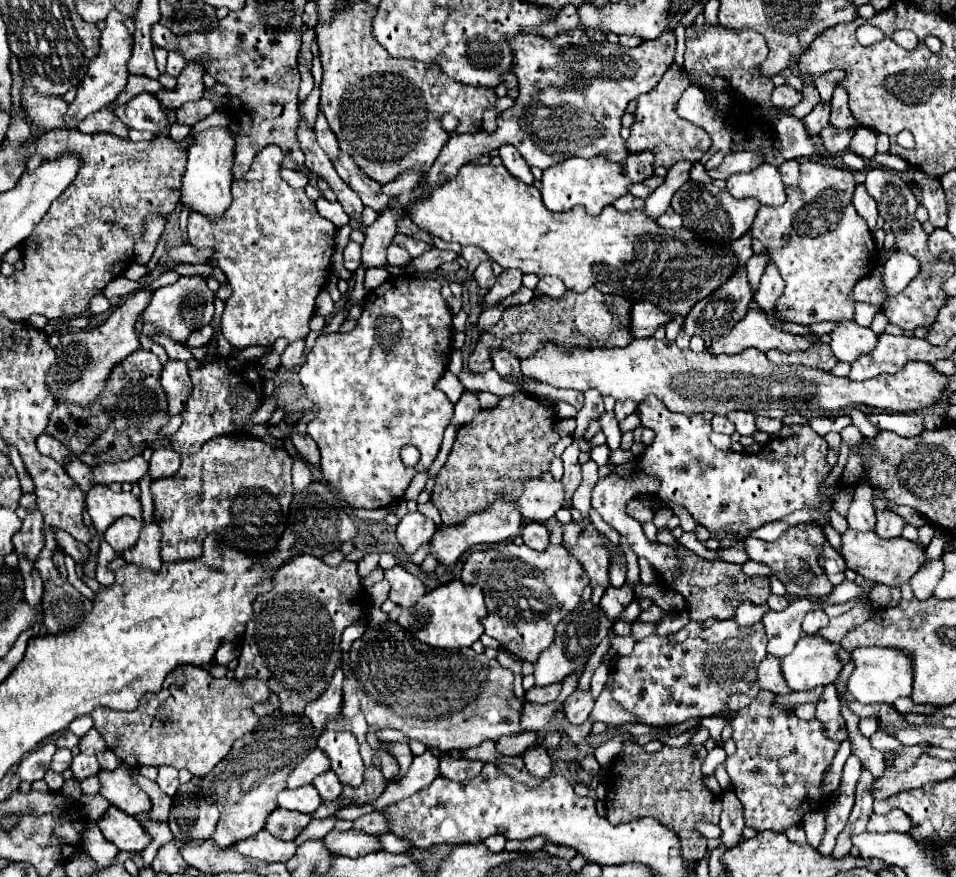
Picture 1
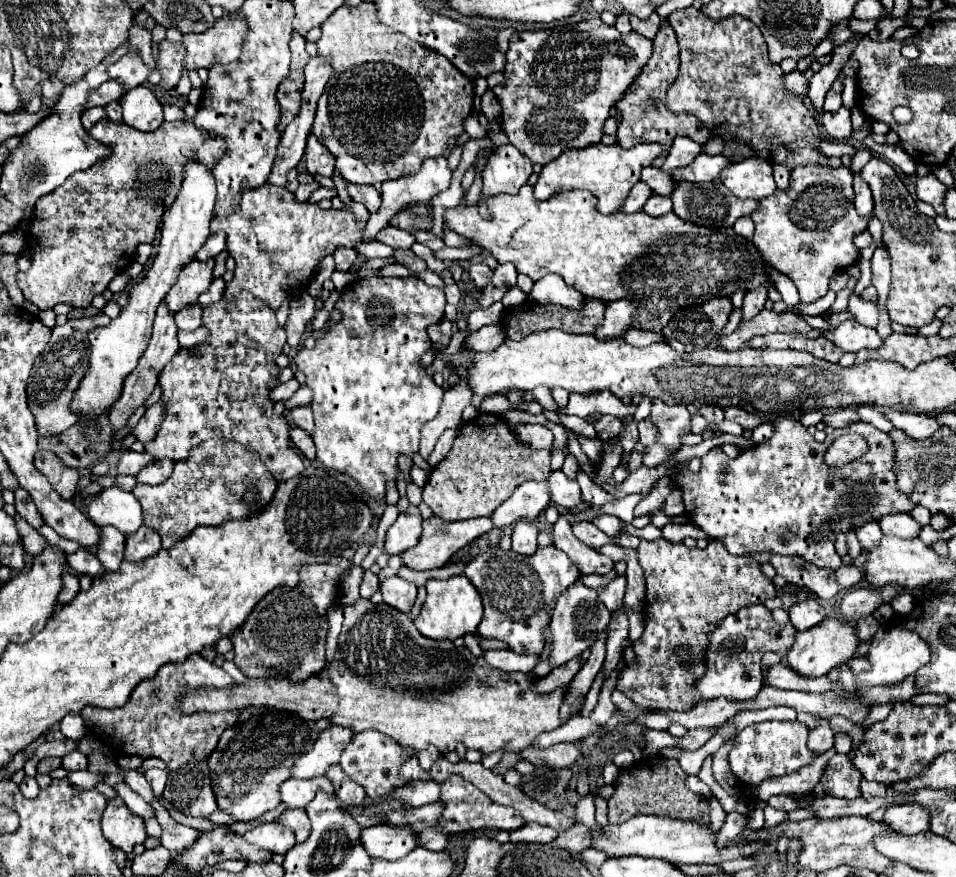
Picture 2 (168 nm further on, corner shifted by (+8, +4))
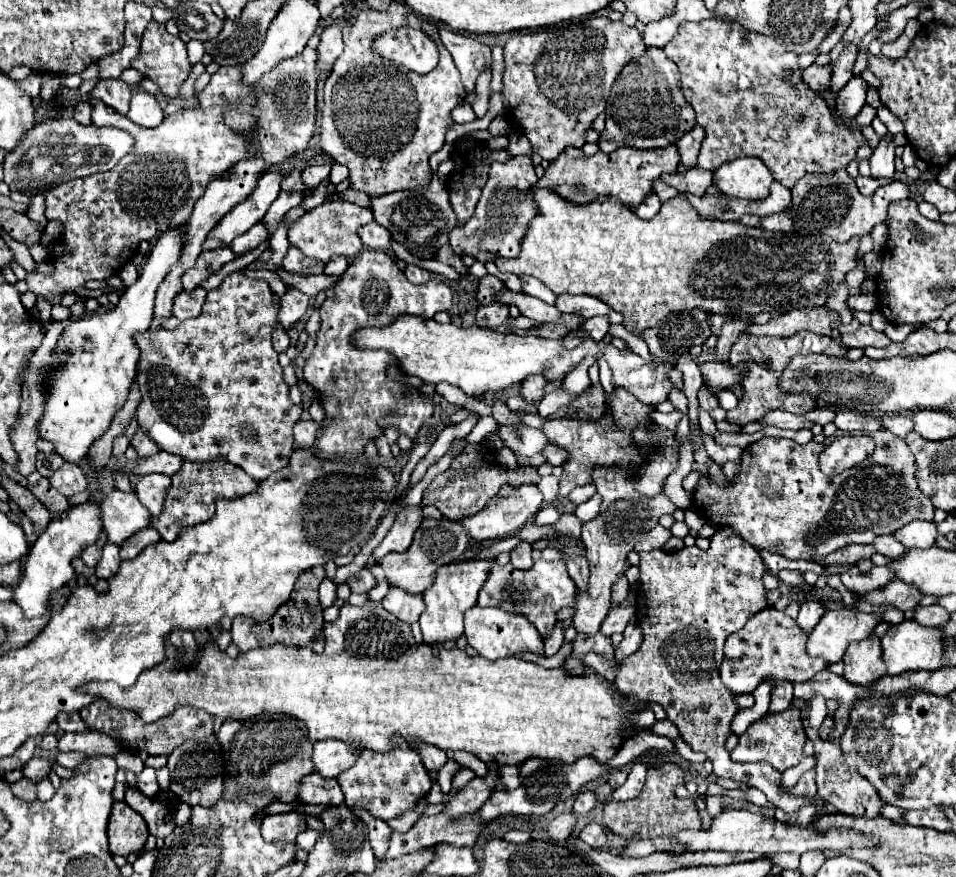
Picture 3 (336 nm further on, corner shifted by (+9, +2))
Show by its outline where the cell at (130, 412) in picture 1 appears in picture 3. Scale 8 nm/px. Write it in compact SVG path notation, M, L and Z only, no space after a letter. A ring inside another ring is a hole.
M45 452L37 454L37 472L45 478L49 478L55 470L59 470L63 466L63 458L59 456L47 456Z

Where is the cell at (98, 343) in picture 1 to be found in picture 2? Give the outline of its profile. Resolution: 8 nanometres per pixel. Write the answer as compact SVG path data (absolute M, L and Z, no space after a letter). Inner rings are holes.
M100 312L96 316L74 318L74 320L68 320L66 324L52 328L48 348L46 348L46 352L42 352L34 360L32 376L28 378L28 384L26 384L28 406L36 418L38 438L60 434L78 422L76 414L72 414L72 410L70 410L70 402L72 402L72 396L74 396L74 392L76 392L76 388L84 376L84 370L88 368L88 356L90 356L88 354L90 352L88 332L92 328L104 326L108 322L110 322L110 318L104 312Z

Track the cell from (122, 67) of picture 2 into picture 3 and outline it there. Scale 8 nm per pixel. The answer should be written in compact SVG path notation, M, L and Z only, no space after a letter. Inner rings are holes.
M105 78L95 84L89 96L105 102L107 106L113 106L119 114L127 114L131 102L131 86L121 78Z

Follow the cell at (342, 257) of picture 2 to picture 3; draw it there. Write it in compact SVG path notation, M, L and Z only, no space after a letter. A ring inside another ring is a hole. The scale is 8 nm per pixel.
M335 256L325 264L325 274L329 276L341 276L349 266L349 260L345 256Z

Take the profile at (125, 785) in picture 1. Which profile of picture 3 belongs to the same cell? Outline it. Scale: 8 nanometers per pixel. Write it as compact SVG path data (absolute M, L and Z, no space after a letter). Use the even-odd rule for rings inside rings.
M127 788L125 802L143 816L143 820L147 822L147 828L153 836L167 838L167 834L171 834L171 830L175 828L173 810L169 806L161 806L155 798L147 798L145 794L141 794L133 788Z

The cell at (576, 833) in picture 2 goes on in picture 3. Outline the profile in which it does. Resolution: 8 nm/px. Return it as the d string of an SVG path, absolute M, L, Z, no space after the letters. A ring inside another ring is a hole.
M597 822L587 824L587 826L579 832L579 838L581 838L585 844L589 844L591 848L595 848L595 850L603 848L603 846L605 846L605 842L607 842L605 828L603 828L601 824L597 824Z

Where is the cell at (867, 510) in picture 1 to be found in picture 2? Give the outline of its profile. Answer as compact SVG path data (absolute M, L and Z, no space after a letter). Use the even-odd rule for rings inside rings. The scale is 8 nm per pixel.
M864 524L864 528L860 528L856 532L856 536L858 536L858 542L862 548L876 548L880 544L882 530L878 524Z

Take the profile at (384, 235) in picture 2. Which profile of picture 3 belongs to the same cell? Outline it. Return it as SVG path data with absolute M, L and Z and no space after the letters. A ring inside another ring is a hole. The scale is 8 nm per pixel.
M377 222L365 224L359 230L359 238L365 244L365 248L371 248L371 250L383 250L385 252L391 248L391 234L383 226L379 226Z

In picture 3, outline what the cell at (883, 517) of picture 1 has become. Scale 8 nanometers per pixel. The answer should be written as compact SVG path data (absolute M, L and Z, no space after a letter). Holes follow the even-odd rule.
M915 520L915 522L909 522L907 526L903 526L901 530L897 530L893 536L905 548L927 548L927 546L933 546L935 536L937 536L937 528L933 522Z

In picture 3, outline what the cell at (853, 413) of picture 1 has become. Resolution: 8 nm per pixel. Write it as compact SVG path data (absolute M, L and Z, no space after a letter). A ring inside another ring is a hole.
M885 414L881 416L881 420L883 420L883 428L895 432L899 438L905 438L913 430L913 422L909 414L893 414L893 416Z

